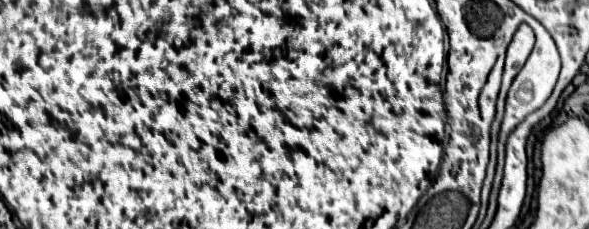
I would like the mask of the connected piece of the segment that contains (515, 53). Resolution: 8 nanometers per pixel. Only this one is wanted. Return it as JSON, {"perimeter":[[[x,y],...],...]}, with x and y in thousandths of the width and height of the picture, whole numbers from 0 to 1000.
{"perimeter":[[[881,109],[878,144],[871,153],[871,179],[861,205],[861,258],[857,258],[857,310],[854,310],[854,371],[847,397],[847,432],[844,432],[844,502],[840,528],[834,546],[834,703],[827,729],[827,790],[823,799],[837,799],[840,773],[840,721],[844,721],[844,590],[847,590],[847,555],[854,528],[854,493],[857,493],[857,424],[861,397],[868,380],[868,354],[874,345],[874,328],[885,310],[885,293],[891,284],[902,214],[908,197],[908,144],[898,109]]]}

